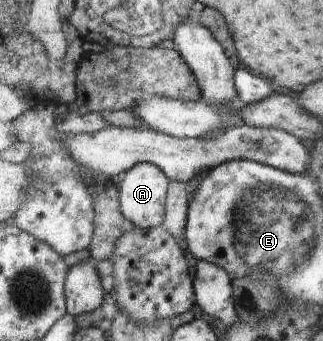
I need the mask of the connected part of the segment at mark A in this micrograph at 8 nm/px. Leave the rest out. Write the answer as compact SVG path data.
M139 163L123 174L123 181L118 191L121 212L127 220L143 230L161 226L165 212L165 194L170 182L165 178L166 173L151 163Z

